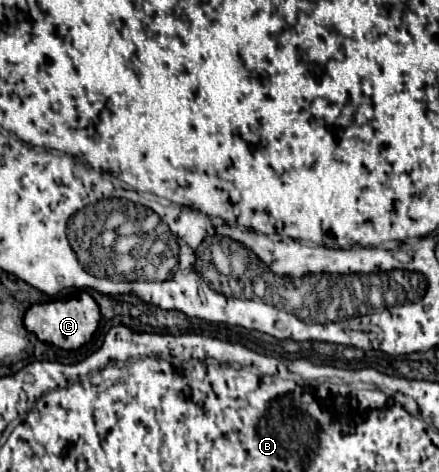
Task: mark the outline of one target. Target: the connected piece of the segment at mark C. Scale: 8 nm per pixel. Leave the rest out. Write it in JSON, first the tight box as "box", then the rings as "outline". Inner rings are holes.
{"box":[24,292,100,350],"outline":[[[80,292],[72,298],[58,298],[52,302],[34,304],[34,306],[30,306],[30,310],[24,316],[24,326],[32,334],[36,334],[38,340],[54,344],[64,350],[76,350],[82,344],[86,344],[92,338],[92,334],[96,332],[98,322],[100,322],[100,308],[88,292]]]}

